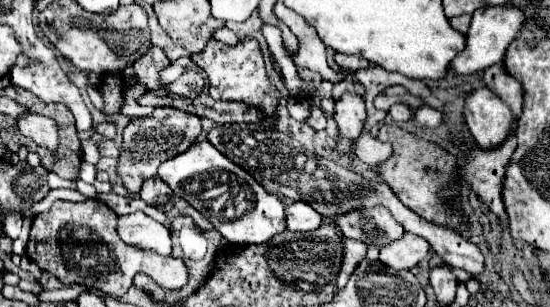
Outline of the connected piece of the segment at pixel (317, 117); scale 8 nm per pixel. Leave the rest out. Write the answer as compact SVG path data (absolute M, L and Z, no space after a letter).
M310 107L310 115L306 122L314 130L324 130L326 128L326 119L320 108Z

